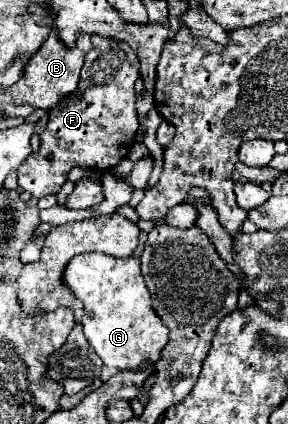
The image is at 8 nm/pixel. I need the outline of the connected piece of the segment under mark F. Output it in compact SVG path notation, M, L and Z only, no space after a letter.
M92 35L92 49L88 51L80 75L80 83L76 93L64 97L54 109L50 109L50 121L48 127L44 129L40 151L32 153L24 165L18 171L18 187L22 191L28 191L32 197L42 199L46 195L56 195L60 187L66 183L68 173L72 167L86 167L86 169L98 169L98 171L108 171L116 167L132 149L134 135L138 131L138 117L136 117L136 89L134 83L140 75L138 71L140 59L136 51L118 39L108 39L100 35Z

